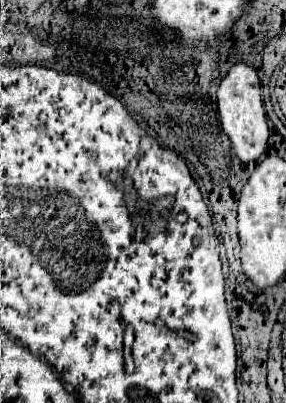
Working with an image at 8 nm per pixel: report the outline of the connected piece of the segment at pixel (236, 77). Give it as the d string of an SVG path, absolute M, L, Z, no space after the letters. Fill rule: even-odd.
M243 63L233 65L227 77L219 85L217 105L219 105L221 127L231 141L231 151L237 155L241 163L255 161L265 151L269 139L269 127L267 127L267 117L261 101L261 85L259 85L257 71Z

